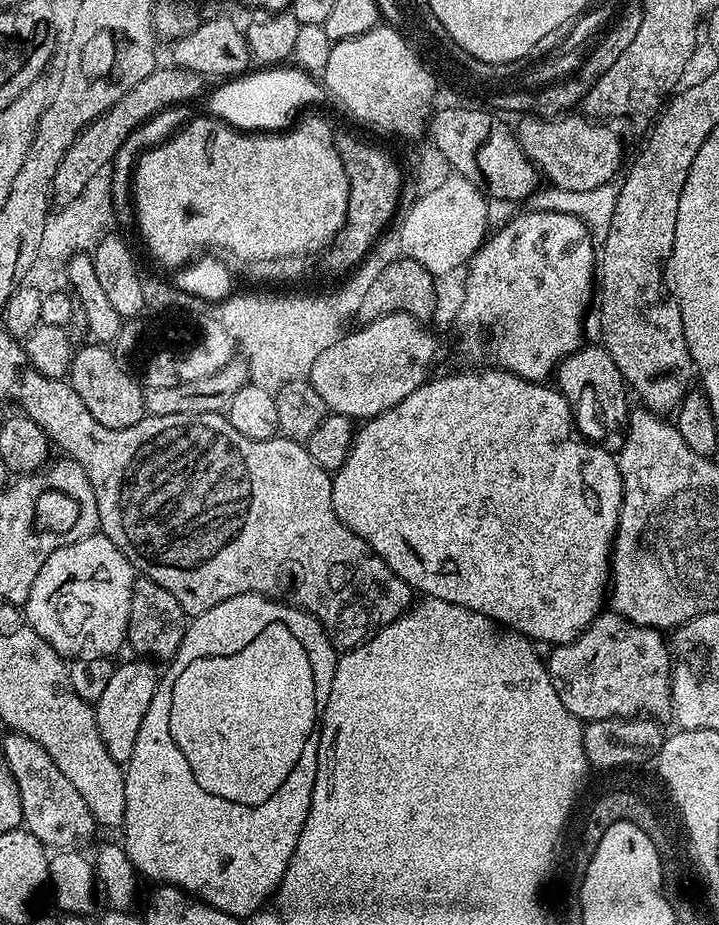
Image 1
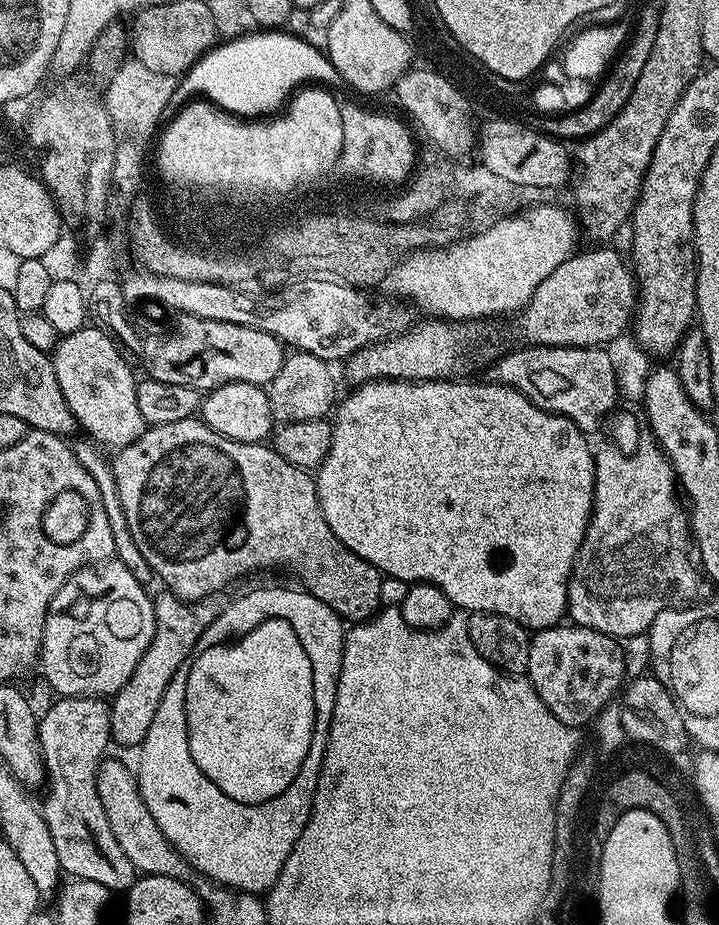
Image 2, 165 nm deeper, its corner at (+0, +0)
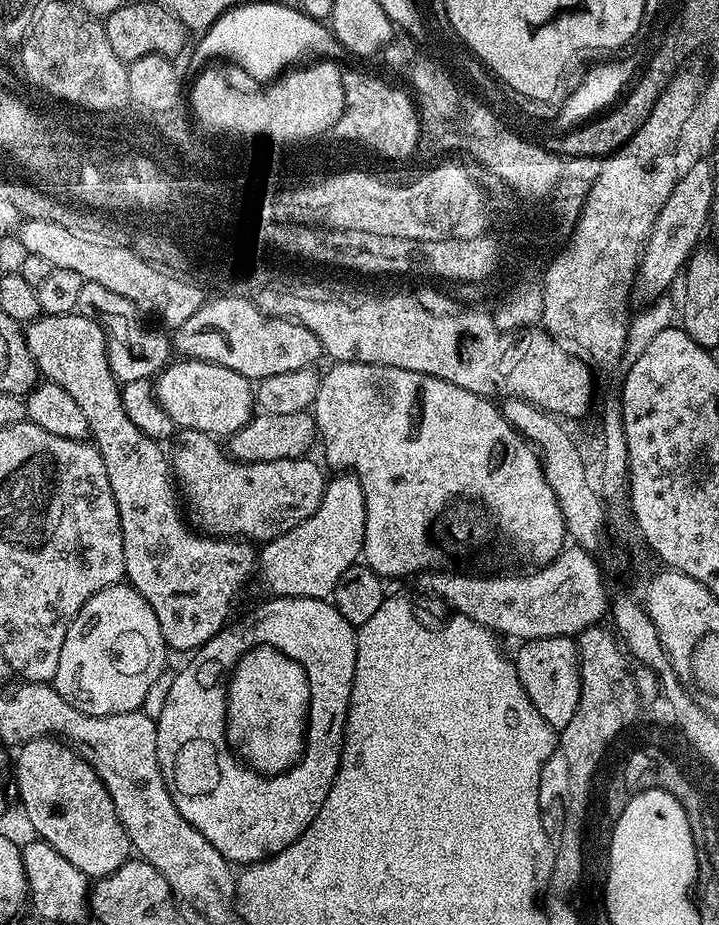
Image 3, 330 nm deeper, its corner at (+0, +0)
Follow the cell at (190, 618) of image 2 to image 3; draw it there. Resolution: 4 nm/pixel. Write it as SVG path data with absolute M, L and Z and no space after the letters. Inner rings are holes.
M336 474L324 485L324 497L318 510L298 526L267 541L258 552L258 580L269 588L272 596L309 596L319 600L331 597L340 584L342 574L361 559L366 538L366 498L355 474Z

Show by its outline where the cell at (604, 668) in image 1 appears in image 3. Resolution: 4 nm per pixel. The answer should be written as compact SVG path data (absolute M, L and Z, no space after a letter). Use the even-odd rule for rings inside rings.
M551 636L537 640L525 640L514 655L516 673L522 682L522 690L534 702L534 710L546 718L554 730L570 726L580 697L580 653L578 644L570 636Z

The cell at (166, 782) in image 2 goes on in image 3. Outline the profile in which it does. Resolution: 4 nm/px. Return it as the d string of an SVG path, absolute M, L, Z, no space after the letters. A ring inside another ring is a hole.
M272 596L249 616L241 620L233 619L214 638L196 649L189 659L193 660L180 673L177 671L173 675L162 714L155 717L158 766L170 790L170 798L174 798L174 806L178 806L178 814L182 814L182 818L197 828L206 842L210 842L210 846L214 846L214 850L218 850L218 854L225 856L233 865L258 864L294 843L310 822L314 822L318 810L322 810L322 802L326 802L326 794L330 794L330 786L340 768L340 751L344 749L344 727L348 721L356 669L356 628L342 618L335 603L324 608L327 601L309 596ZM266 650L279 653L279 656L291 661L298 670L302 670L302 679L312 684L313 696L302 710L305 719L300 734L300 750L283 759L277 771L268 771L266 766L254 766L253 753L249 748L245 744L239 746L228 742L227 735L222 734L228 722L228 687L234 678L234 670L238 670L241 663L250 662L252 655Z

